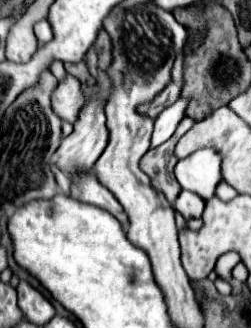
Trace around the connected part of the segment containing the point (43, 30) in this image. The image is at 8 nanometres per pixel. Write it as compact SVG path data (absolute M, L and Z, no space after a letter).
M46 19L44 21L38 21L34 25L34 33L36 33L36 37L38 37L40 43L48 43L52 39L52 29L50 29L50 23Z

